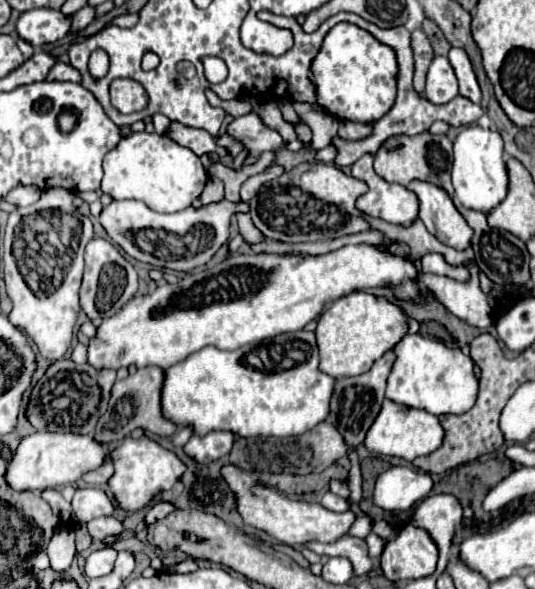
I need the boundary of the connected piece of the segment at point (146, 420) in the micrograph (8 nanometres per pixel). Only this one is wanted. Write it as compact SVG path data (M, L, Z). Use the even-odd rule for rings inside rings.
M156 366L140 368L136 374L128 376L126 380L118 380L112 386L108 410L96 424L94 440L100 442L100 444L116 444L116 442L124 440L124 436L130 436L130 432L134 428L142 428L142 430L148 430L148 432L158 434L158 436L172 436L176 432L176 424L168 422L160 414L160 386L162 386L162 380L164 380L164 370L160 370Z

